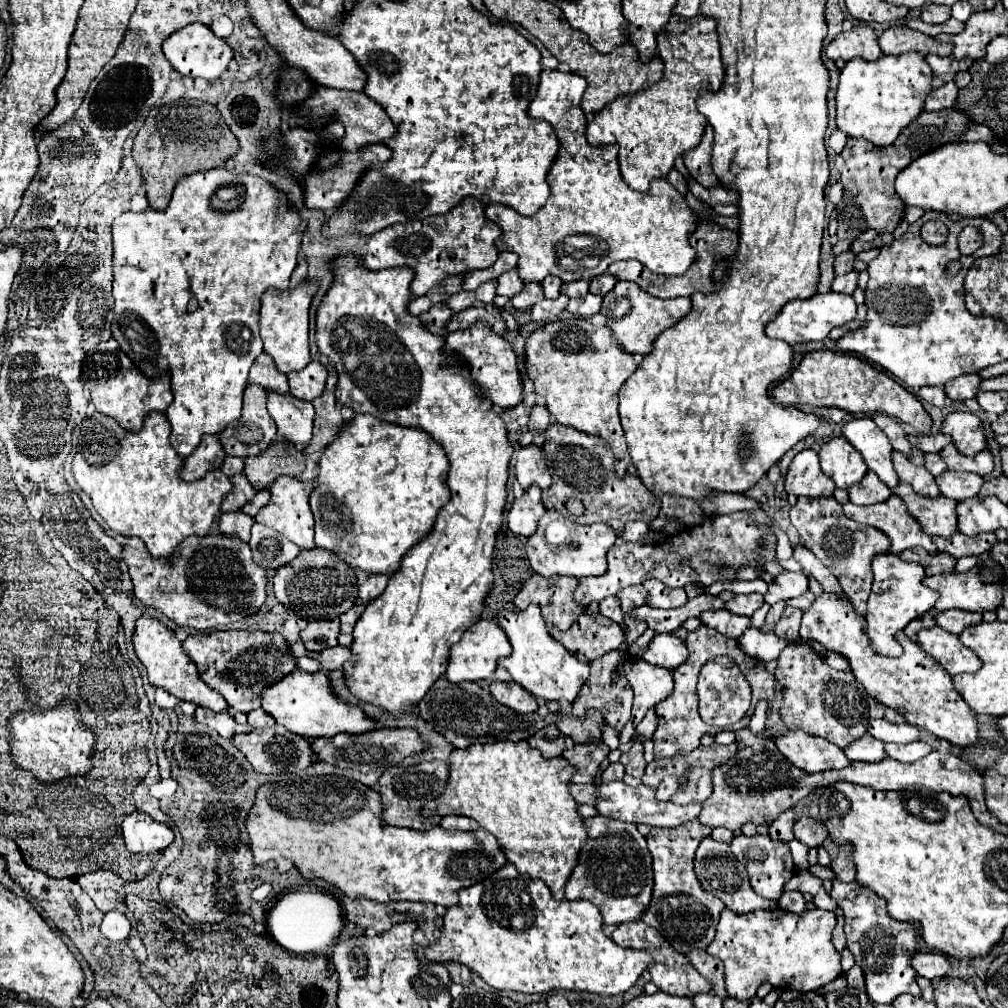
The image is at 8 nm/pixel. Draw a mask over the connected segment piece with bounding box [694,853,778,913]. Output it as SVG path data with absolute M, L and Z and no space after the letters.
M732 853L704 859L694 857L694 871L702 887L714 893L728 909L736 913L778 907L774 901L762 899L754 893L748 881L748 871L744 869L744 865L740 865L740 861L732 857Z

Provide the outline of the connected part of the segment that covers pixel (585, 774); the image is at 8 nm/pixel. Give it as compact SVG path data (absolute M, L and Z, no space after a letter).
M600 743L596 747L592 745L574 745L572 749L566 749L562 753L564 759L570 761L570 765L576 767L576 773L572 775L574 783L592 783L594 775L600 769L602 759L606 759L610 753L610 747Z

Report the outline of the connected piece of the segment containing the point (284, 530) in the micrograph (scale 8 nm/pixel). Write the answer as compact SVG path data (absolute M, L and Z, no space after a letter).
M278 477L278 481L272 483L272 487L270 487L272 499L264 509L260 509L260 513L256 515L256 521L282 533L292 543L296 543L300 549L314 549L316 547L316 543L314 543L314 515L308 505L312 489L314 489L312 481L300 481L296 477Z

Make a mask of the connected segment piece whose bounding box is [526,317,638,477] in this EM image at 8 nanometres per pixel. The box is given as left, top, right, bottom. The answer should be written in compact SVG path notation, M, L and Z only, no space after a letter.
M572 317L548 323L526 341L526 373L554 421L606 439L616 455L616 473L620 477L628 471L630 455L618 417L618 389L636 367L634 355L618 349L614 337L608 335L608 327L592 325L588 319Z

